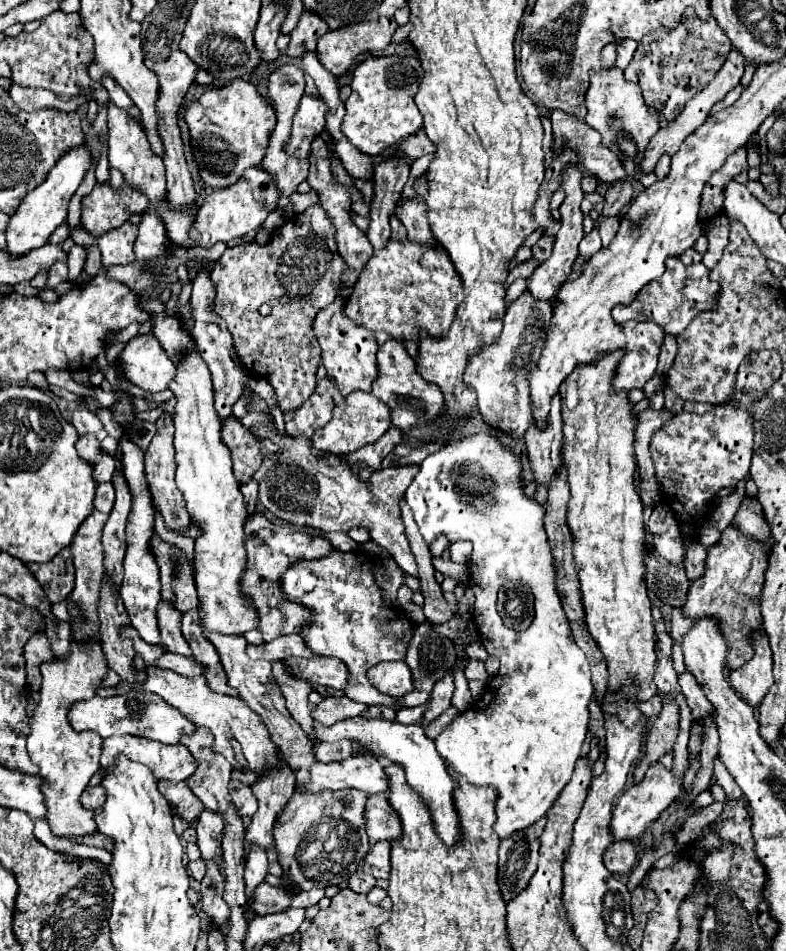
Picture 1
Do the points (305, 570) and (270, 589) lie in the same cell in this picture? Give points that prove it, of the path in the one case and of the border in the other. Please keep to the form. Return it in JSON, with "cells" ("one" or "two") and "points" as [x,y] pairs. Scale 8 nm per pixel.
{"cells":"two","points":[[314,611],[308,609],[305,605],[288,599],[284,595],[281,586],[281,576],[292,565],[298,564],[301,560],[329,557],[335,550]]}

